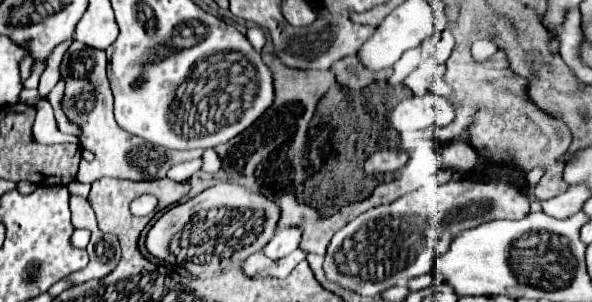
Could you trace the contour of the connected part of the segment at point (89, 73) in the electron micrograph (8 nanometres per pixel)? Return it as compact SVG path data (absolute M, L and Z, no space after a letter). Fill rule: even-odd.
M77 40L69 46L71 54L67 54L61 62L61 78L65 78L65 94L61 98L61 110L65 110L65 116L79 128L79 144L81 148L95 154L93 162L87 162L81 158L77 180L83 184L93 184L97 178L121 178L121 180L133 180L133 182L145 182L145 180L157 180L165 178L167 170L175 162L183 162L193 158L191 152L177 152L153 146L145 142L143 138L127 134L113 118L113 96L109 88L109 80L105 76L105 52L93 50L91 46L85 46Z

